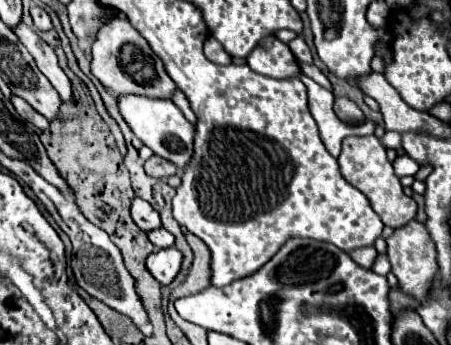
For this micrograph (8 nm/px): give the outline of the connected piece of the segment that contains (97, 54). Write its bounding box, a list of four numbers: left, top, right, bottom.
[91,18,177,98]

